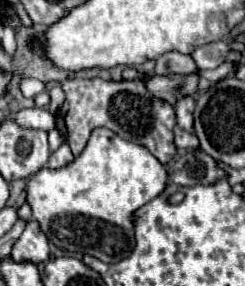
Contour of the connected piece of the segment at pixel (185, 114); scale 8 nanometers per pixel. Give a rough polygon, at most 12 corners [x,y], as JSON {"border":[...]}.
{"border":[[179,101],[177,125],[189,133],[193,131],[193,101]]}

